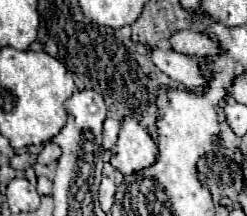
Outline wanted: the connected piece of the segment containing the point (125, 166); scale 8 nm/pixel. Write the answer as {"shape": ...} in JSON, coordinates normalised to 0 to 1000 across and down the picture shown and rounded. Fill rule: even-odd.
{"shape":[[[518,537],[494,565],[470,676],[453,685],[445,759],[494,806],[543,806],[615,769],[632,750],[632,713],[632,657],[534,537]]]}

